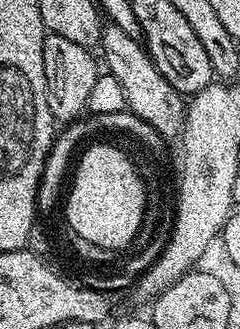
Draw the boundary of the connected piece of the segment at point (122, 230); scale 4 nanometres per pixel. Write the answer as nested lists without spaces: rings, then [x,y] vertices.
[[[106,142],[84,150],[83,164],[75,168],[75,189],[67,196],[65,221],[69,227],[94,246],[124,250],[134,245],[146,207],[144,181],[126,152]]]

